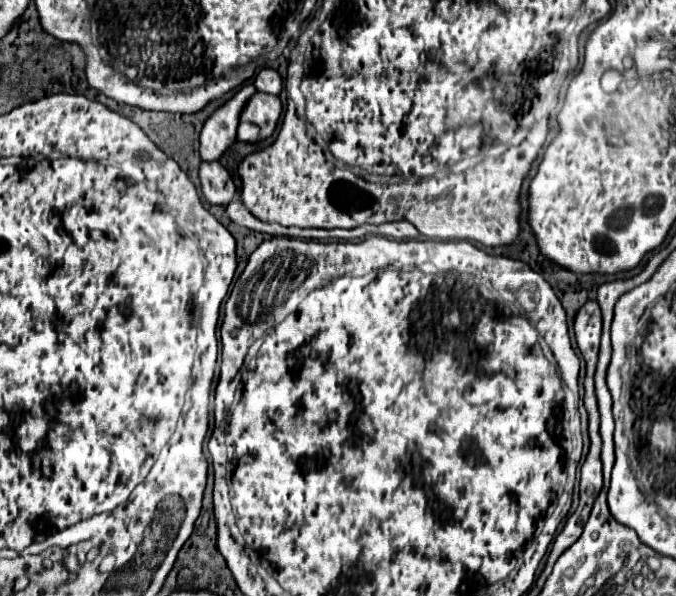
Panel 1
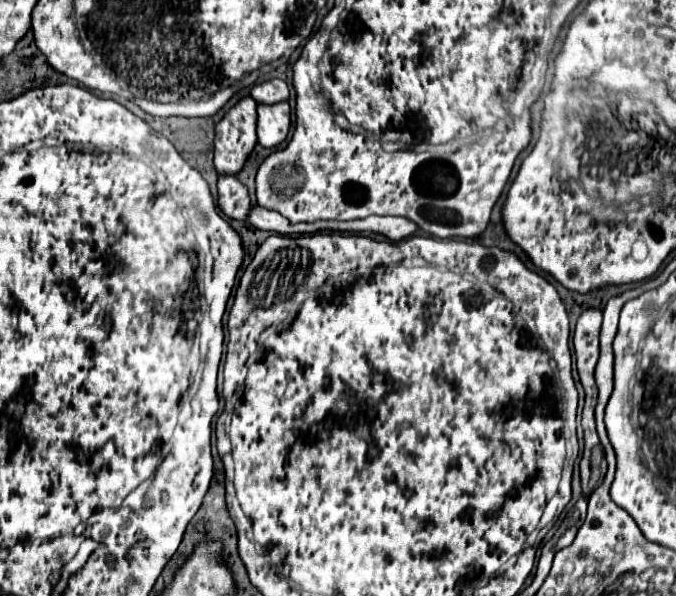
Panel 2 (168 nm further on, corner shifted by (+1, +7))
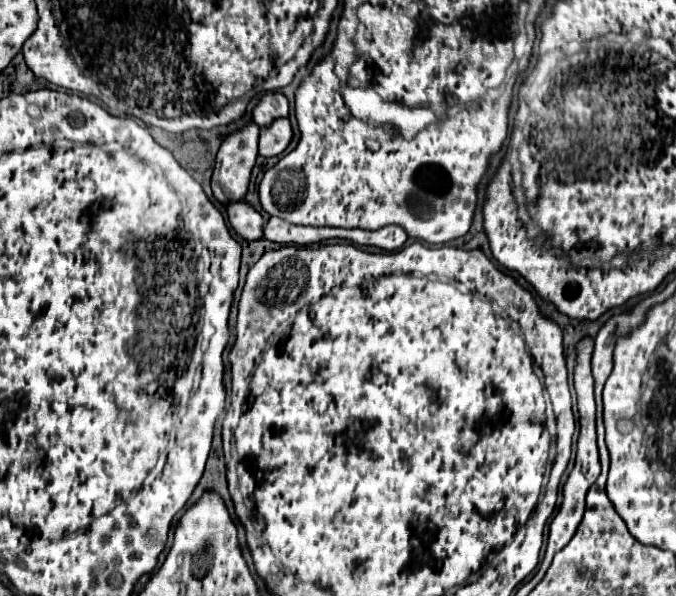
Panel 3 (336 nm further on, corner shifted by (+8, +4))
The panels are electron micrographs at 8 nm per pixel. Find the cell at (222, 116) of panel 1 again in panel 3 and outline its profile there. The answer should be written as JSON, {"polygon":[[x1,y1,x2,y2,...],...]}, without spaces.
{"polygon":[[251,120,241,130,229,134,221,142,221,148,215,158,213,176,211,176,211,190,219,202,227,204,233,200,241,200,245,196,247,186,249,186,249,178,251,178,251,170,253,170,255,158,257,158,257,138,259,138,259,126]]}

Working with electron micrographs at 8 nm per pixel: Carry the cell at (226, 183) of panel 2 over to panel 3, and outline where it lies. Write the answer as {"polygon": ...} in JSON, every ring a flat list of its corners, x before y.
{"polygon":[[237,200,227,204,227,218,233,230,245,238,245,240,257,240,261,238,261,228,263,228,263,218,261,214,251,208,245,200]]}

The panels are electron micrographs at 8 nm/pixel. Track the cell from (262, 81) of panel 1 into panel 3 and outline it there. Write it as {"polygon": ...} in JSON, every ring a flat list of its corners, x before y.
{"polygon":[[267,92,261,96,257,106,253,108,253,120,259,126,267,126,275,118,287,116,287,112,289,112,289,104,287,104,285,94,283,92]]}

